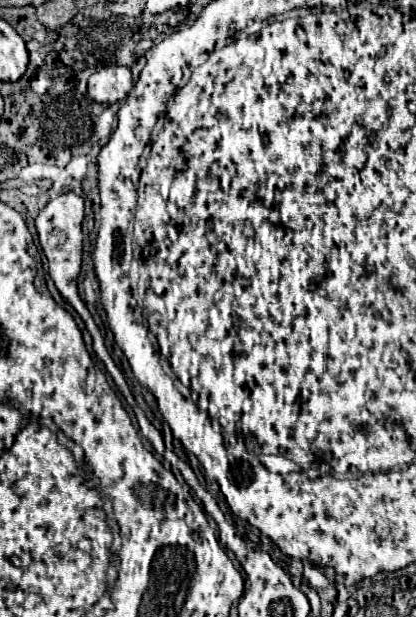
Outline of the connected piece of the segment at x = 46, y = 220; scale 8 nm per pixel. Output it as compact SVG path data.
M69 191L69 193L63 193L63 195L51 199L51 201L45 205L45 209L39 213L39 217L35 219L35 227L37 227L37 233L39 233L39 243L41 243L41 249L43 249L43 253L45 253L45 257L47 257L47 261L49 261L49 277L53 279L53 283L55 283L55 287L59 289L61 297L63 297L63 299L79 313L79 317L83 319L87 331L91 333L91 337L93 337L93 351L95 351L95 355L105 363L109 375L113 377L115 385L117 385L119 391L123 393L125 401L133 407L133 413L135 413L135 417L137 417L137 423L139 423L139 429L141 429L143 437L155 447L157 453L163 453L163 451L165 451L165 445L163 445L161 433L145 419L145 413L137 407L137 403L135 403L135 399L133 399L133 395L131 395L131 391L129 391L129 387L127 387L127 383L125 383L125 377L122 371L113 363L111 355L107 353L105 343L103 343L103 337L101 337L101 333L99 333L95 321L93 321L93 317L89 319L89 311L87 311L85 303L79 299L79 293L77 293L77 277L79 277L79 271L81 271L81 253L83 253L83 251L81 251L81 247L83 247L81 221L83 221L83 217L85 217L85 211L83 211L83 209L85 209L85 207L83 207L83 197L79 197L79 195L75 195L75 193Z

